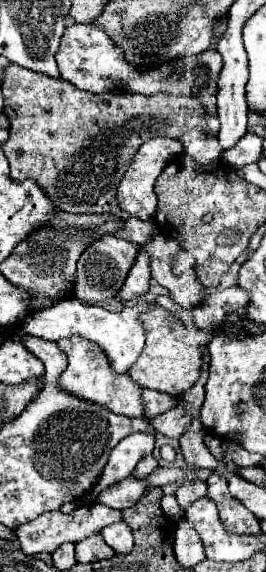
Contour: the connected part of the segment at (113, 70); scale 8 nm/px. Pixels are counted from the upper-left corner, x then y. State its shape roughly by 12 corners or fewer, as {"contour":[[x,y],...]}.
{"contour":[[94,24],[64,30],[62,80],[102,94],[190,94],[216,118],[210,46],[142,68]]}

